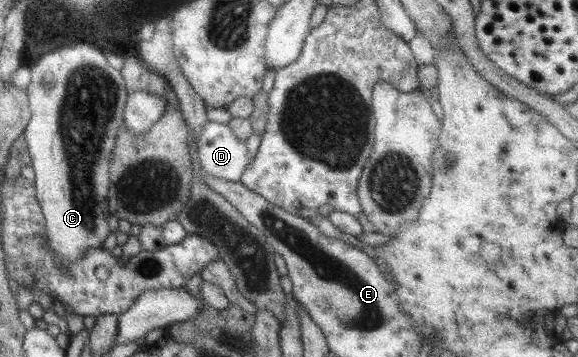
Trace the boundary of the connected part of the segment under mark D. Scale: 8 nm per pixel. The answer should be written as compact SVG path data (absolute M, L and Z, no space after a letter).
M206 121L197 137L196 155L203 173L224 181L240 180L248 164L245 141L239 141L226 123Z

